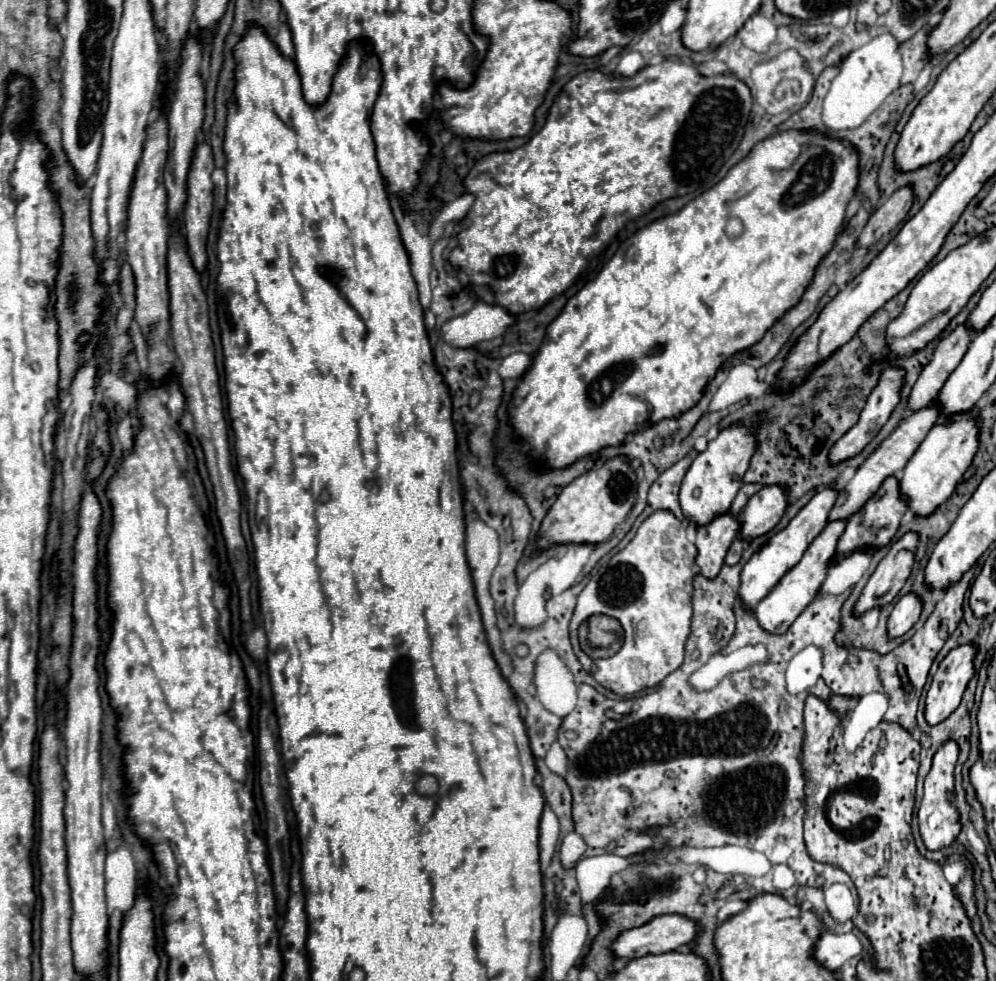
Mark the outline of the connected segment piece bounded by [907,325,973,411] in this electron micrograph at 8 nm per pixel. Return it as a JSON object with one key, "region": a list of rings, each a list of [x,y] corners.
{"region":[[[959,325],[951,335],[939,341],[931,363],[921,371],[917,383],[913,385],[913,391],[907,399],[909,411],[919,411],[935,399],[947,377],[961,363],[971,339],[973,339],[971,331],[967,331],[965,325]]]}

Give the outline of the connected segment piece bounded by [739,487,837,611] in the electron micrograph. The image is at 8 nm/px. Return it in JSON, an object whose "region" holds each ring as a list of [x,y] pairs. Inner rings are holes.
{"region":[[[825,487],[823,491],[815,493],[813,499],[789,521],[789,525],[779,531],[777,535],[773,535],[743,567],[741,571],[741,587],[739,587],[739,599],[743,603],[745,609],[753,611],[757,607],[757,603],[777,585],[777,581],[799,563],[799,559],[803,557],[805,549],[811,545],[811,541],[825,529],[827,525],[827,515],[833,507],[837,499],[837,491],[833,487]]]}

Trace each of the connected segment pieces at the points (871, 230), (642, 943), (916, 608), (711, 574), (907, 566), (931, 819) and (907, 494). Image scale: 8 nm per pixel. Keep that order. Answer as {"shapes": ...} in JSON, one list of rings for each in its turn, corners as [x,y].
{"shapes":[[[[903,187],[899,191],[895,191],[881,207],[877,207],[873,211],[873,215],[869,217],[867,225],[863,227],[859,239],[857,239],[857,247],[863,249],[873,249],[875,243],[887,235],[889,231],[893,231],[907,215],[909,207],[913,203],[913,193],[911,187]]],[[[659,915],[641,927],[621,931],[611,943],[619,959],[637,959],[649,953],[667,953],[695,939],[695,921],[681,915]]],[[[915,595],[901,597],[889,615],[887,637],[895,639],[905,635],[913,627],[913,623],[919,619],[919,611],[921,611],[921,603],[919,599],[915,599]]],[[[731,513],[719,515],[709,525],[697,529],[697,567],[707,579],[715,579],[723,567],[725,553],[739,533],[739,521]]],[[[903,535],[903,539],[895,541],[889,547],[889,553],[881,559],[875,573],[869,577],[853,607],[853,615],[861,617],[873,607],[885,607],[887,603],[891,603],[907,581],[907,575],[911,573],[913,557],[915,535]]],[[[955,741],[943,743],[943,747],[939,747],[937,753],[933,755],[931,771],[925,777],[923,799],[921,799],[917,817],[919,817],[921,839],[923,839],[923,843],[929,851],[937,851],[937,849],[943,849],[943,847],[951,845],[961,831],[959,813],[955,809],[955,795],[953,795],[953,769],[955,769],[955,763],[957,763],[957,755],[959,755],[959,747],[957,747]]],[[[969,411],[967,415],[959,415],[951,427],[939,427],[935,425],[921,447],[915,451],[915,455],[909,459],[905,467],[905,475],[901,479],[901,497],[905,499],[907,507],[917,517],[931,515],[941,503],[945,503],[951,493],[955,491],[955,485],[963,477],[963,471],[971,465],[971,459],[975,457],[979,429],[975,427],[975,413]]]]}

